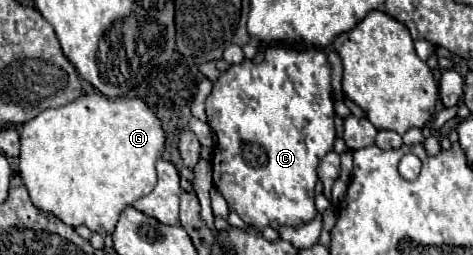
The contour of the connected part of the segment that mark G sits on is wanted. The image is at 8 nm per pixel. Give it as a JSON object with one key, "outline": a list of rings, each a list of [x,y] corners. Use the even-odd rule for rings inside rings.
{"outline":[[[95,92],[83,94],[65,106],[43,110],[23,124],[19,174],[23,176],[31,202],[39,210],[57,216],[67,226],[85,224],[91,232],[107,236],[115,230],[119,212],[155,188],[155,162],[161,158],[163,150],[165,132],[161,120],[141,98],[107,98]]]}

